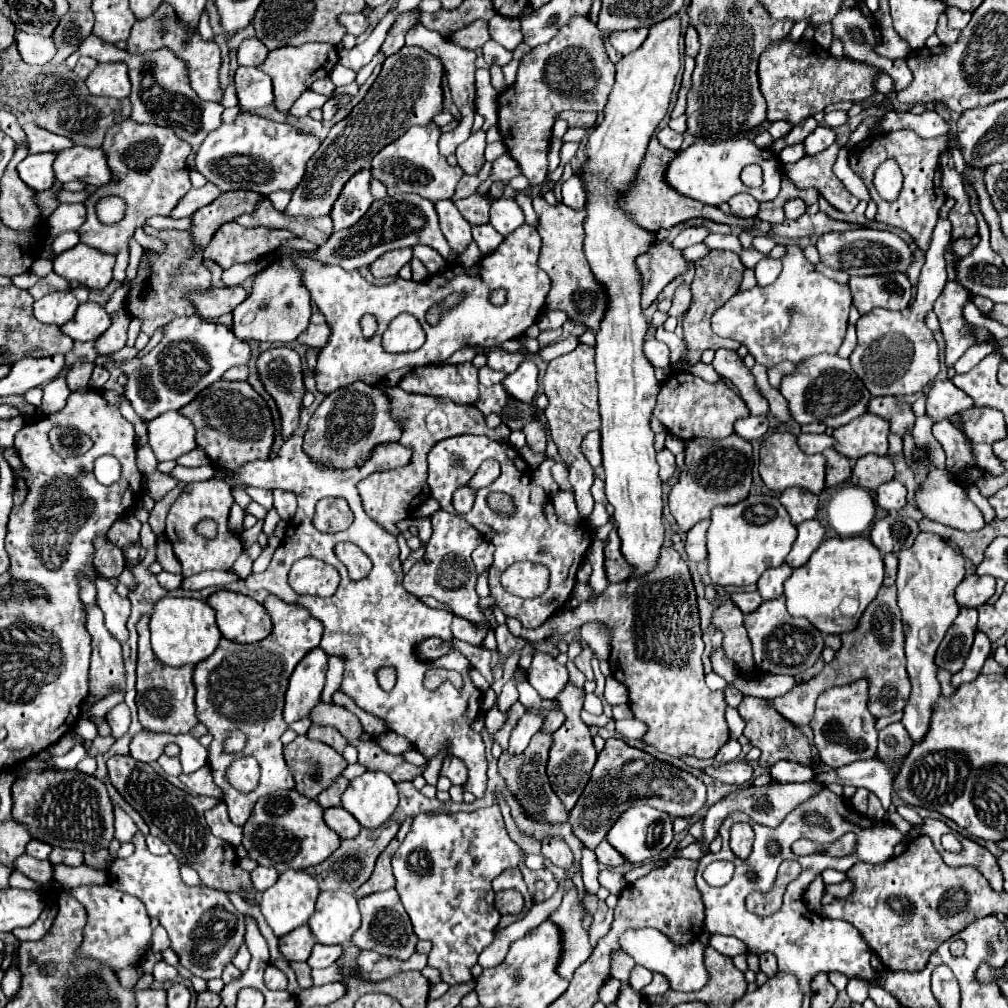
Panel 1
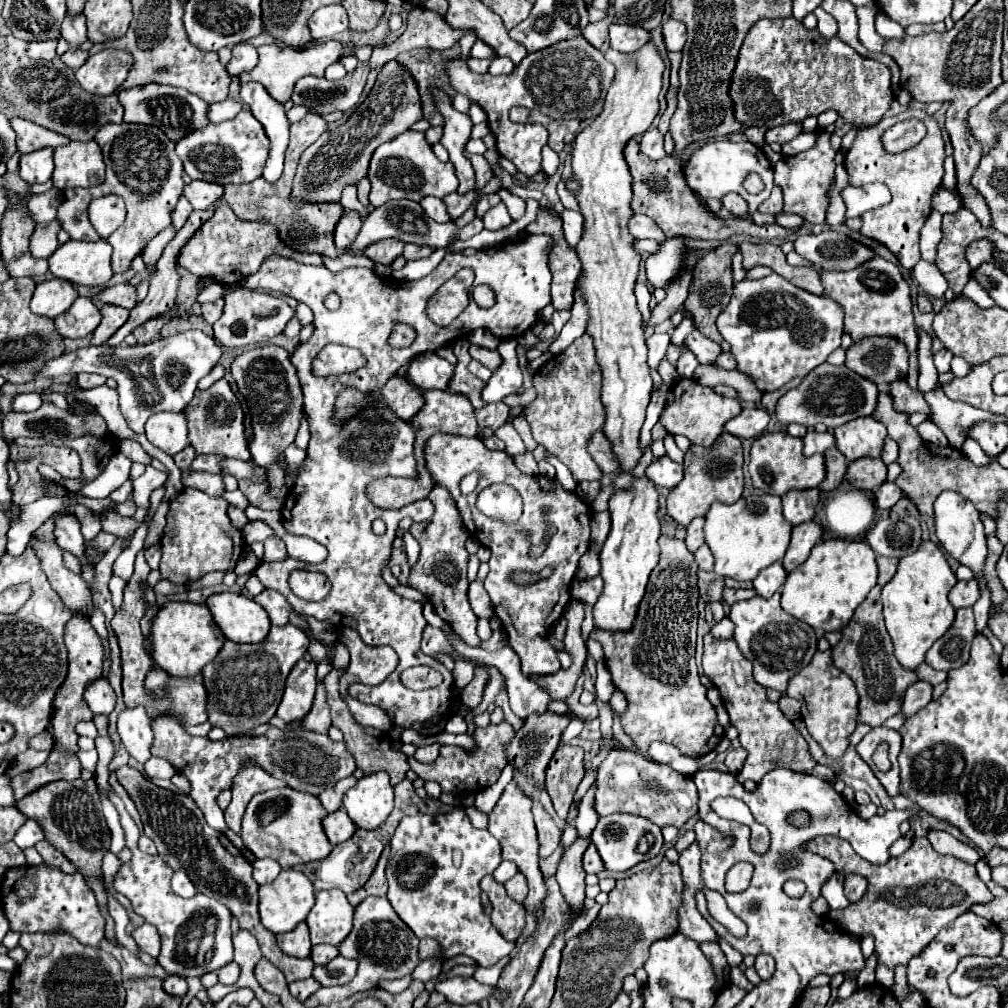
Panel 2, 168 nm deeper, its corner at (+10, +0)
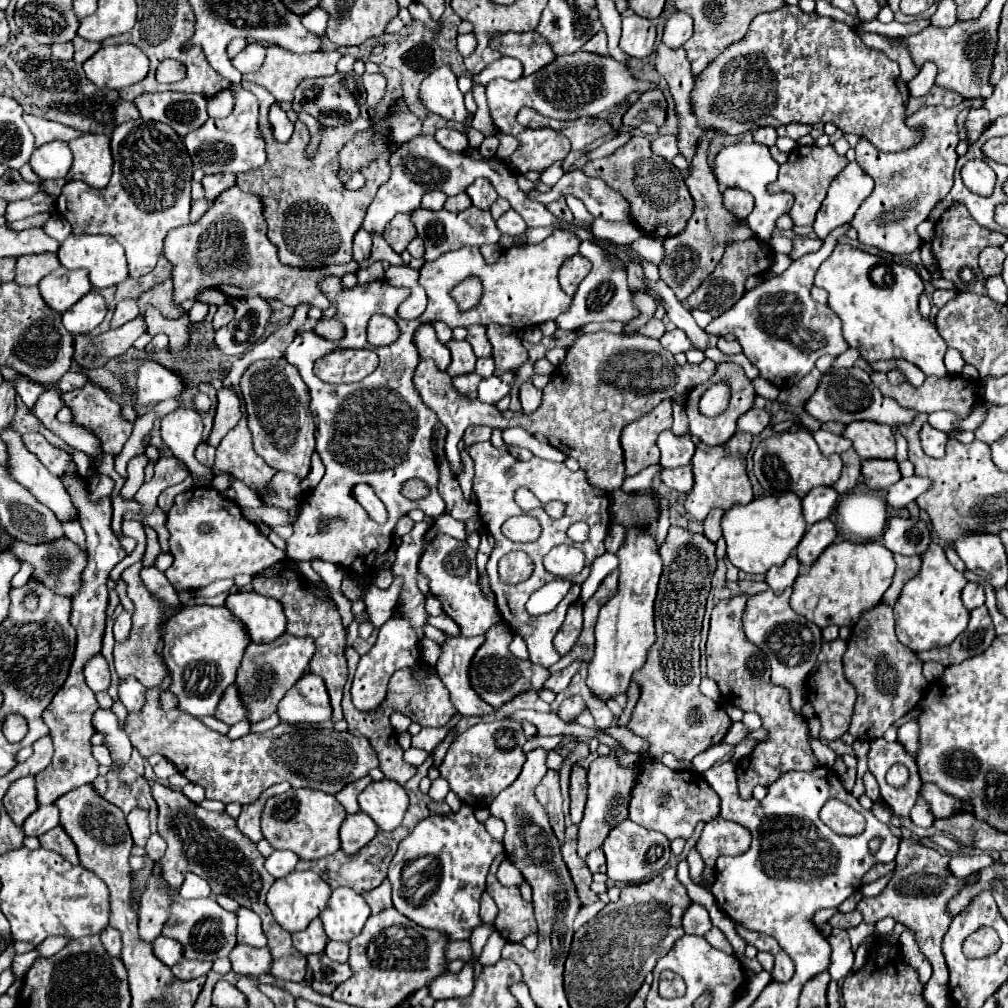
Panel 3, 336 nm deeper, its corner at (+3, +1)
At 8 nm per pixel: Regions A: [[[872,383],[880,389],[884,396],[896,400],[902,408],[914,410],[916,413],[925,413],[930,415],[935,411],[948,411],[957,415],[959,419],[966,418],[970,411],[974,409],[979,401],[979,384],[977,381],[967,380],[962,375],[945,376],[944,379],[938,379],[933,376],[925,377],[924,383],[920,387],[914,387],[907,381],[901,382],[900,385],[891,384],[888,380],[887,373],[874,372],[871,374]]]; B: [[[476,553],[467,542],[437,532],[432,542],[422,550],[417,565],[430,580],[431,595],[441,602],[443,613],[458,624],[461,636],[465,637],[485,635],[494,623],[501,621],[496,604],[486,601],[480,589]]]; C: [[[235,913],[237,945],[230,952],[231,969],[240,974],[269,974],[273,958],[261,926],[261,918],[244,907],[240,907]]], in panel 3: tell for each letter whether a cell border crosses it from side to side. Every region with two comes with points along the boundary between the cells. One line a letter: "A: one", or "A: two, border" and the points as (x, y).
A: one
B: one
C: two, border (237, 943), (244, 943), (255, 948), (267, 947)

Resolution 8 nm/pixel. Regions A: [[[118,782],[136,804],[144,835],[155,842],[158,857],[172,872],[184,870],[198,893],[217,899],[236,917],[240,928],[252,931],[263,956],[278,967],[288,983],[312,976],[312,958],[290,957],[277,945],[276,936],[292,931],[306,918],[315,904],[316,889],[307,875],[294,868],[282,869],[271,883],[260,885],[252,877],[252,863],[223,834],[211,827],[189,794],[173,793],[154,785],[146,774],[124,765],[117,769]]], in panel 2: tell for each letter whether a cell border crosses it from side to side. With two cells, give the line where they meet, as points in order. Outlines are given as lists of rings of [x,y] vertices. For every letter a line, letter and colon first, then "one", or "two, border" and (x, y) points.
A: two, border (260, 886), (257, 892), (259, 920), (275, 936)

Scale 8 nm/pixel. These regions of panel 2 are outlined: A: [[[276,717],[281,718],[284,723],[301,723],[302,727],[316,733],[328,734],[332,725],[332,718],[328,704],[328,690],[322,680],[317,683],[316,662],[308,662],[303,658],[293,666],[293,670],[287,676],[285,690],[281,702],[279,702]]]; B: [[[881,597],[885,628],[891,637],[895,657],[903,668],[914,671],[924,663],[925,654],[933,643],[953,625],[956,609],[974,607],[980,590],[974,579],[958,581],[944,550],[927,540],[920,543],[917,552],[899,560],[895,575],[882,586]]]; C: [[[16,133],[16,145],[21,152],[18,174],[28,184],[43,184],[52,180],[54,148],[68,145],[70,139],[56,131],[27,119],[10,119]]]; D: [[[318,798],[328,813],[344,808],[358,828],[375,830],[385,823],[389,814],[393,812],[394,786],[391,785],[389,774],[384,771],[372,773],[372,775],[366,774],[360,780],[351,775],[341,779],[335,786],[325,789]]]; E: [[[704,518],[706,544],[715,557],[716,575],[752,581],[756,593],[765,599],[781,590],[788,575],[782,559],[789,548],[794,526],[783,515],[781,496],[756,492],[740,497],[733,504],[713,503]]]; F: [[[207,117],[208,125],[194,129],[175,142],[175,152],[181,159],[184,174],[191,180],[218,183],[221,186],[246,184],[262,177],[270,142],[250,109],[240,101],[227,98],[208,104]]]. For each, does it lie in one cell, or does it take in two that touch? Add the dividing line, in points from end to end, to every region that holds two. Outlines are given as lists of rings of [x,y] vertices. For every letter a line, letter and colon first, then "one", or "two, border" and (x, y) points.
A: two, border (318, 683), (315, 687), (311, 708), (300, 722)
B: two, border (957, 580), (947, 593), (947, 599), (956, 608)
C: two, border (53, 148), (51, 146), (42, 146), (23, 154)
D: two, border (358, 780), (342, 796), (342, 807)
E: two, border (781, 562), (773, 562), (766, 566), (753, 581)
F: two, border (244, 107), (232, 118), (219, 122), (209, 122)

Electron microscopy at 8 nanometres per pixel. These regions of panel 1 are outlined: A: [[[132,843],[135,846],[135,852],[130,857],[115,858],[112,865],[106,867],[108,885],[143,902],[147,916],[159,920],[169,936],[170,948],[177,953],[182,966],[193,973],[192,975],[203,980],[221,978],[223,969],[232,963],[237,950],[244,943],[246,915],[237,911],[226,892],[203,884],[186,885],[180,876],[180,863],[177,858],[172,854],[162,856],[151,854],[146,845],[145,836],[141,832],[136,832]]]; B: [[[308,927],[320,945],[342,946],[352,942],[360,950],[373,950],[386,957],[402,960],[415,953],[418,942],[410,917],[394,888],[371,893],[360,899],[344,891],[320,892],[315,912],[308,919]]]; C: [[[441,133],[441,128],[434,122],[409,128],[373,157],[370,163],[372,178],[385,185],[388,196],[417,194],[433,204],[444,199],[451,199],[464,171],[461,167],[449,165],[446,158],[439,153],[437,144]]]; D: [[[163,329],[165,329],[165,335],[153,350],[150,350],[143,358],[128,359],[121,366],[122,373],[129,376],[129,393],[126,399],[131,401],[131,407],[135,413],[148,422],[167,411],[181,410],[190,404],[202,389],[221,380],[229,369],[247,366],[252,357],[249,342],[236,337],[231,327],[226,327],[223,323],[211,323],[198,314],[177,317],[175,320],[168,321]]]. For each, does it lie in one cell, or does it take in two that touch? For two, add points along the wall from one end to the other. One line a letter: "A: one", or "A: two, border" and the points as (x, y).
A: one
B: two, border (358, 899), (357, 908), (361, 921), (350, 938), (351, 941)
C: one
D: one

